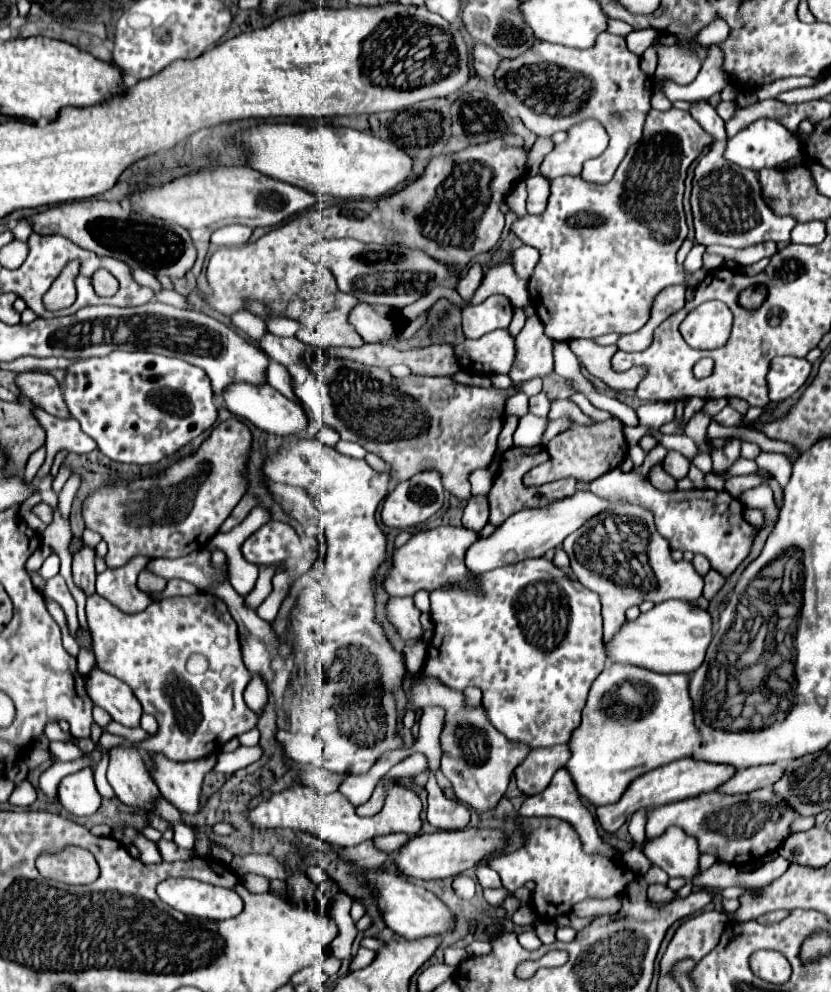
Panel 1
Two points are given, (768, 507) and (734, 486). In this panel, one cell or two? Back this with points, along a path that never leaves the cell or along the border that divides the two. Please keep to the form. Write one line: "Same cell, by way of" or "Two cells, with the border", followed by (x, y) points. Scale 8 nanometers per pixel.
Two cells, with the border (739, 499), (743, 492), (746, 492), (751, 488), (760, 486), (764, 481)

